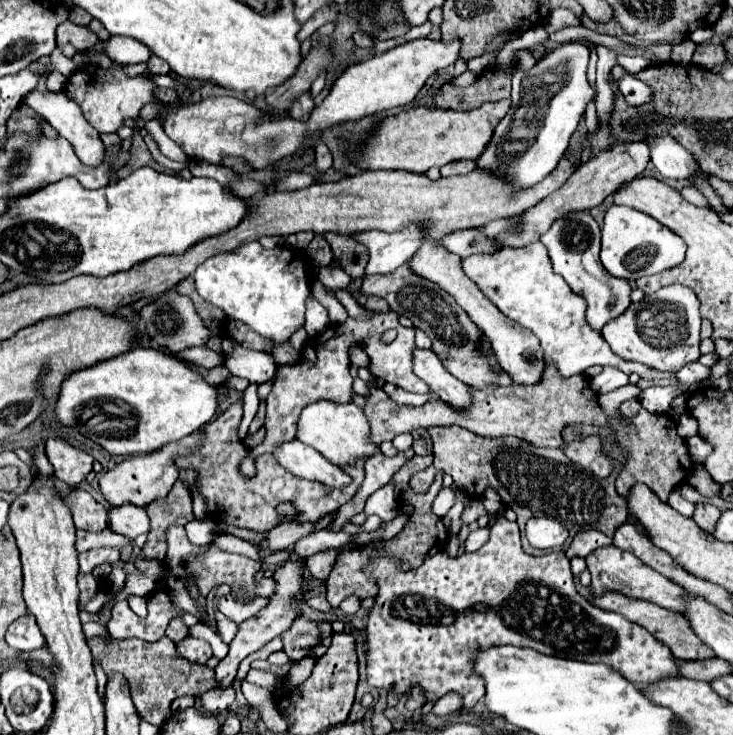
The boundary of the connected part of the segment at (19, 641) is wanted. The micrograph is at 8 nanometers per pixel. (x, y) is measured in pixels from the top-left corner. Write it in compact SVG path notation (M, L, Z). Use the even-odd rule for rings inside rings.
M34 615L16 619L6 631L6 643L18 651L34 651L44 647L44 635L40 633Z

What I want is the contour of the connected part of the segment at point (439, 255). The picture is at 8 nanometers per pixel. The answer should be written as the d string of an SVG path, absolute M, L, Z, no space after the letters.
M426 239L424 245L416 251L416 255L408 261L408 265L412 267L414 273L418 273L424 279L434 281L436 285L440 285L444 291L448 291L456 299L456 303L482 329L482 333L486 335L486 339L492 345L492 351L498 359L498 365L502 367L504 373L510 375L510 379L514 383L518 383L518 385L536 385L536 383L540 383L544 367L546 367L544 353L540 351L540 341L536 339L536 335L532 335L532 331L520 327L518 323L512 323L512 319L508 319L504 313L500 313L496 309L496 305L492 305L490 299L486 299L486 295L480 293L476 283L472 283L472 279L468 279L464 275L460 261L462 259L458 255L452 255L442 245L438 245L436 241Z

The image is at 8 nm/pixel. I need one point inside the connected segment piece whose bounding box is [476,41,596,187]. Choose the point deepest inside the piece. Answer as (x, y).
(528, 143)

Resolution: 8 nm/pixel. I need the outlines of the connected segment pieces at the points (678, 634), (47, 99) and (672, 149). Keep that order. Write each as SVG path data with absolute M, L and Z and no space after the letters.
M606 593L602 597L594 597L594 603L604 609L604 611L614 611L614 613L620 613L624 615L630 623L636 623L640 627L644 627L646 631L650 631L656 639L660 639L662 643L666 643L672 651L672 655L676 659L682 659L682 661L704 661L704 659L710 659L714 657L716 653L704 645L700 641L700 637L692 631L692 627L688 625L686 617L680 615L680 613L674 613L670 609L664 609L664 607L658 607L654 603L648 603L648 601L640 601L640 599L628 599L620 593Z
M36 87L28 95L24 95L22 103L26 103L40 117L44 117L58 131L58 135L66 137L74 145L74 151L76 151L76 155L80 157L82 163L86 163L86 165L100 165L102 163L102 159L104 159L104 143L102 143L98 131L90 127L90 123L84 119L84 113L80 111L80 105L76 105L72 99L68 99L68 93L64 89L48 91L48 87Z
M660 135L660 139L646 139L650 147L650 161L662 177L670 179L690 179L696 171L694 157L690 151L680 147L672 135Z

